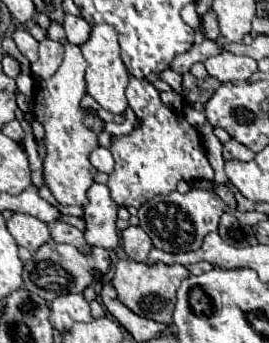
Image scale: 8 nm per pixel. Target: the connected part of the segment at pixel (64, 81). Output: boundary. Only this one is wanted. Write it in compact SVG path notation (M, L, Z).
M65 43L65 57L57 73L37 85L35 93L35 117L45 127L47 157L43 159L43 177L51 193L61 205L85 205L87 189L93 183L97 169L89 163L89 153L97 147L97 135L103 129L103 121L95 115L85 115L79 107L85 89L87 63L77 45Z

